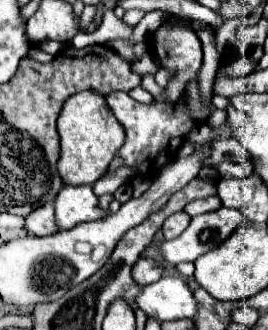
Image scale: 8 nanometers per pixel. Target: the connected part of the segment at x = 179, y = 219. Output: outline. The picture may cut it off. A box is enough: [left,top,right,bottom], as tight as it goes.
[162,211,190,239]

